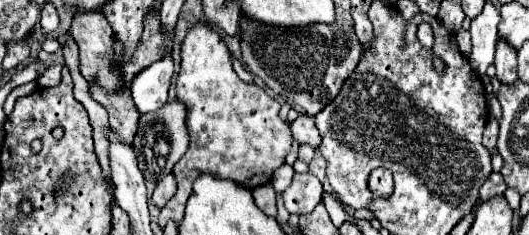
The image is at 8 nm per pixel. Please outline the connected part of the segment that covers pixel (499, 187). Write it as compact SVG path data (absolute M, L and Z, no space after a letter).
M491 173L489 179L483 183L481 187L481 201L487 201L491 197L497 197L497 195L503 195L507 189L501 173Z

